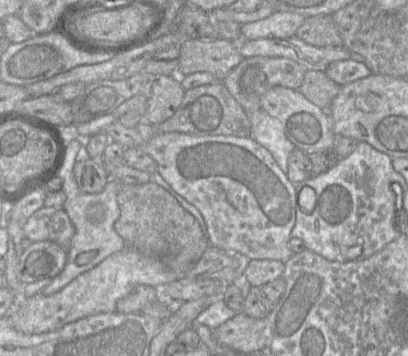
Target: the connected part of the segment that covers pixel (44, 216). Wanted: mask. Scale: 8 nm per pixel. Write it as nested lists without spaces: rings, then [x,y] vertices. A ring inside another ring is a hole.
[[[43,207],[30,216],[23,231],[32,242],[48,240],[68,249],[75,227],[64,208]]]

